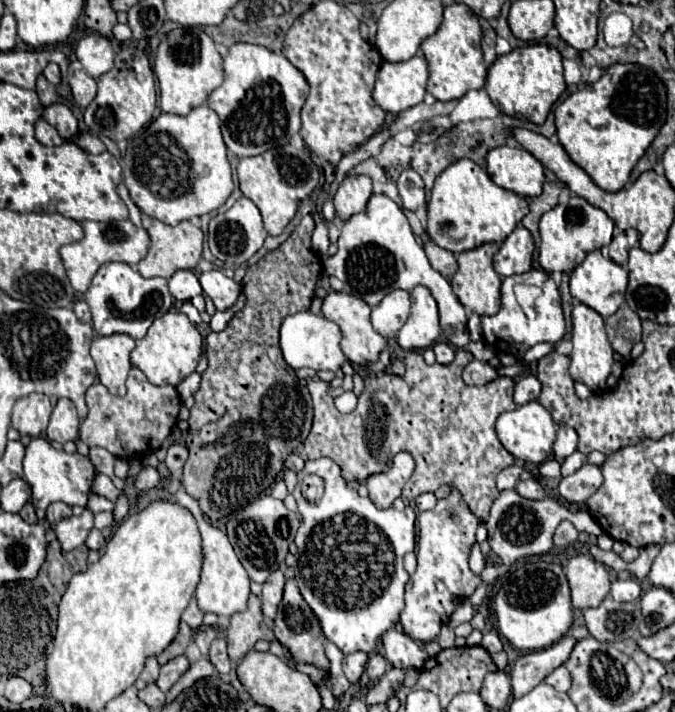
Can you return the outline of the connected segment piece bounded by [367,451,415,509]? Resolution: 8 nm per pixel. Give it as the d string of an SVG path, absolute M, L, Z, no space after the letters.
M401 451L393 457L393 463L387 471L375 473L367 479L371 499L375 501L377 507L381 507L381 509L391 507L393 499L401 497L401 489L407 483L407 479L411 477L413 467L415 467L413 457L407 451Z

